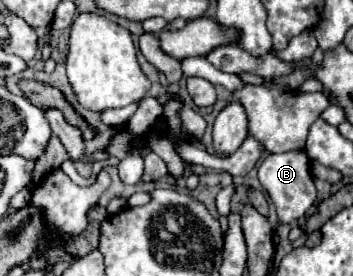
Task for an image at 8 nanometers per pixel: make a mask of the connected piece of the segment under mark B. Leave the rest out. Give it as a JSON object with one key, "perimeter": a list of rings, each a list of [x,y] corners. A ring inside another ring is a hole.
{"perimeter":[[[290,152],[290,154],[268,154],[258,168],[258,180],[268,190],[270,200],[276,206],[278,218],[284,224],[298,222],[306,216],[306,212],[316,202],[316,186],[308,168],[308,156],[304,152]]]}

